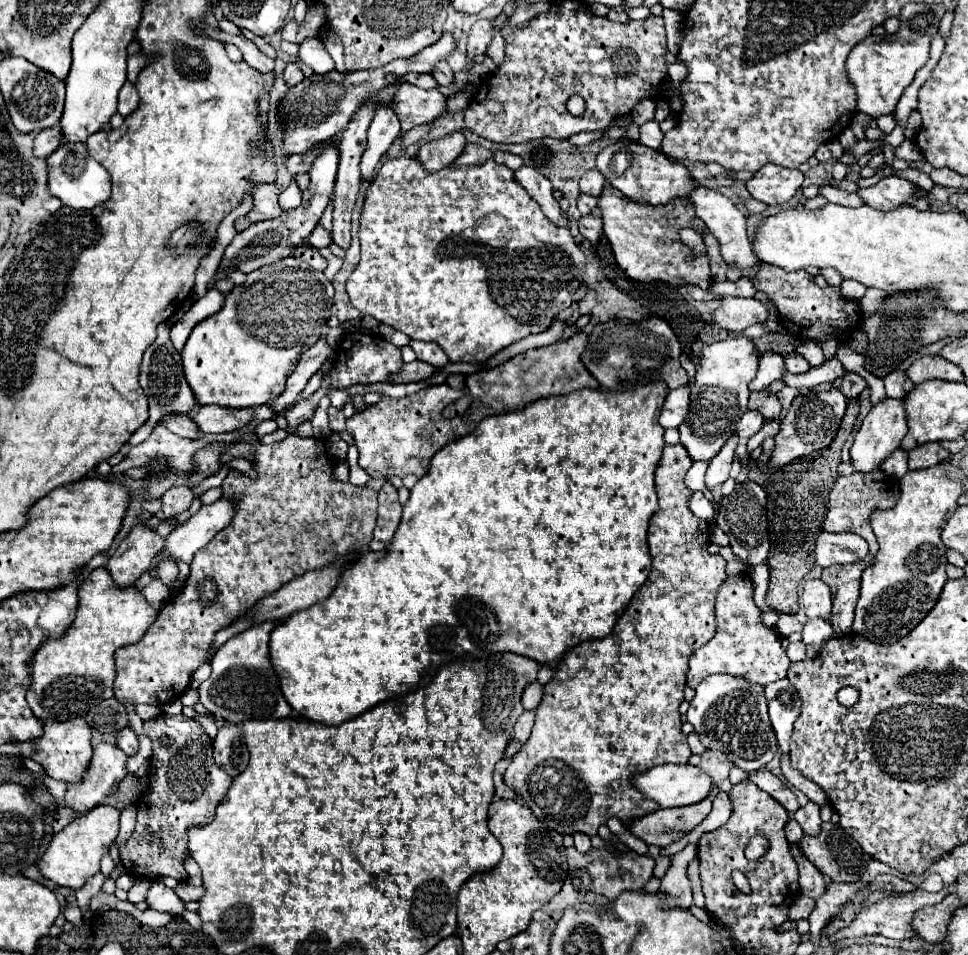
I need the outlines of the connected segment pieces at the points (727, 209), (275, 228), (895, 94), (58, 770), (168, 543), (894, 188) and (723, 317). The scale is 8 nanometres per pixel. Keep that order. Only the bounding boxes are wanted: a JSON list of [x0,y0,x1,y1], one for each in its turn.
[[689,184,759,272],[209,146,339,288],[847,4,943,118],[15,718,93,782],[165,498,235,562],[857,176,929,212],[713,298,767,332]]

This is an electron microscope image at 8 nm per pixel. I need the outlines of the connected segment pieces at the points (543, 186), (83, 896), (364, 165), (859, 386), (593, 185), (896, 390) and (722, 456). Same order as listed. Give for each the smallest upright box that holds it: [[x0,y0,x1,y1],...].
[[515,166,569,226],[75,872,105,910],[361,106,401,176],[841,372,865,398],[579,170,605,196],[883,370,907,398],[705,436,737,488]]

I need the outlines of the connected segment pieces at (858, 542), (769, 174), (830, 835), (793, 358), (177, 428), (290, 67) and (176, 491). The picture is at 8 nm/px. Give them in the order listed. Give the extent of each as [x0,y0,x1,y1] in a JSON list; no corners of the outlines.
[[815,532,869,568],[745,164,803,206],[801,822,867,882],[785,352,811,374],[163,414,203,438],[283,64,305,86],[155,486,195,518]]

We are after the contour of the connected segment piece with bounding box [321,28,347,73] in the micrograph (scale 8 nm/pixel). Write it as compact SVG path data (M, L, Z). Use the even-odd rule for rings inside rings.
M323 28L321 34L327 40L327 52L335 60L335 69L341 73L347 73L347 68L343 64L343 44L341 44L341 40L337 38L337 34L333 34L331 30L325 30L325 28ZM325 32L327 32L327 36L325 36Z

